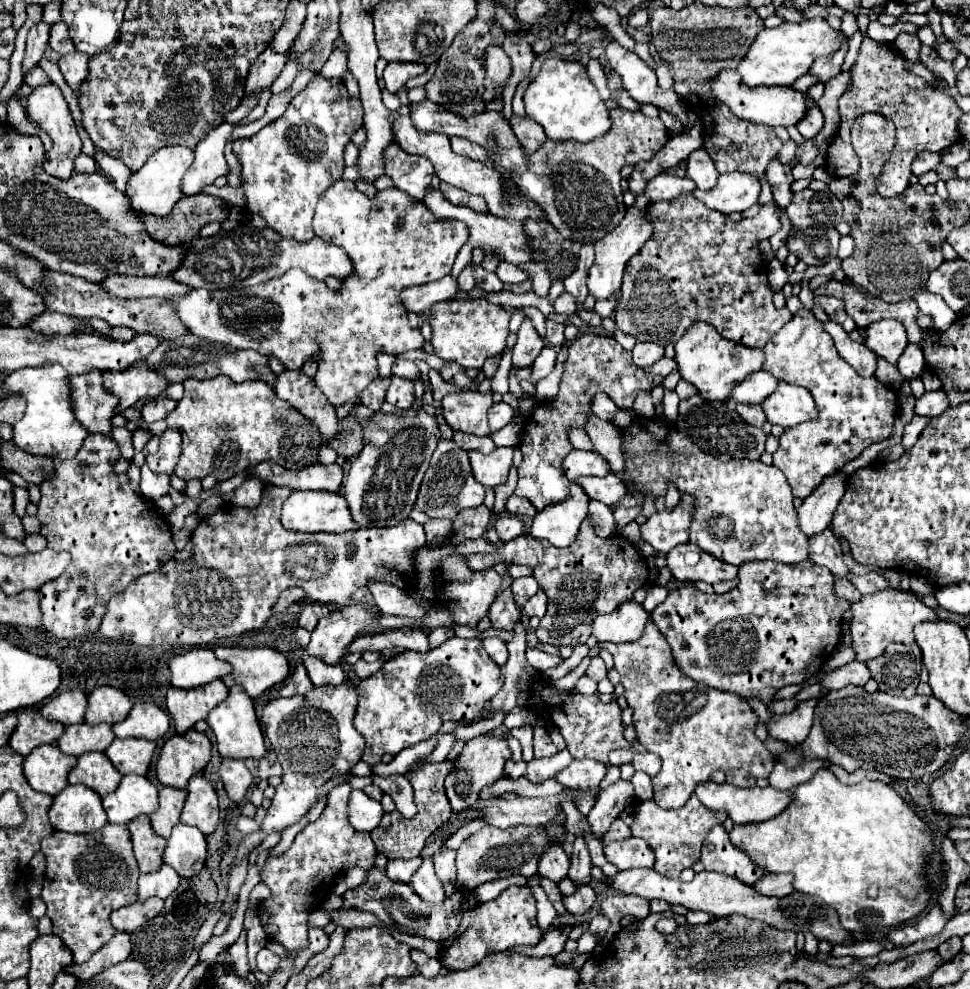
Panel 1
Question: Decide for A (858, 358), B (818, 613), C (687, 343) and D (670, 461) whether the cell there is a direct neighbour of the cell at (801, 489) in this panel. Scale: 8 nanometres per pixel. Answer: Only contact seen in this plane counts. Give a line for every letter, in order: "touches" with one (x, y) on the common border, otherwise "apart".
A: touches (841, 356)
B: apart
C: touches (763, 358)
D: touches (785, 479)

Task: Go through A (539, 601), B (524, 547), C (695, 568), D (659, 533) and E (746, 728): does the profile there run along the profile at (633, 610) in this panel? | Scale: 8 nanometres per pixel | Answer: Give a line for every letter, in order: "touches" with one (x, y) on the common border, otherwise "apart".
A: apart
B: touches (606, 613)
C: apart
D: apart
E: touches (628, 641)

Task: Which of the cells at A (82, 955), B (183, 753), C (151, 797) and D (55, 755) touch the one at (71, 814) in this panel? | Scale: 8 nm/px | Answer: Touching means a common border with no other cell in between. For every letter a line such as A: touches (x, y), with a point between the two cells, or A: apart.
A: touches (79, 832)
B: apart
C: touches (103, 809)
D: touches (61, 790)

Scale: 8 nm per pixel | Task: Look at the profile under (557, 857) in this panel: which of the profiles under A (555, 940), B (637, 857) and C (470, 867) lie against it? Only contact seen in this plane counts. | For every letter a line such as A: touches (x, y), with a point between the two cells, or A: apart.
A: apart
B: apart
C: touches (539, 857)

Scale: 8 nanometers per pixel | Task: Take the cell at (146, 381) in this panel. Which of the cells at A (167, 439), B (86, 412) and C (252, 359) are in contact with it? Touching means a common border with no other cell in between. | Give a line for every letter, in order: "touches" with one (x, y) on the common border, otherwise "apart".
A: apart
B: touches (108, 390)
C: touches (156, 372)

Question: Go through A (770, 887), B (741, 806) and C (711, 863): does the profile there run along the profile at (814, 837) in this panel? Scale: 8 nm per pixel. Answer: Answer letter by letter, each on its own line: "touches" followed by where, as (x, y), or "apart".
A: touches (784, 872)
B: touches (770, 817)
C: touches (745, 853)

